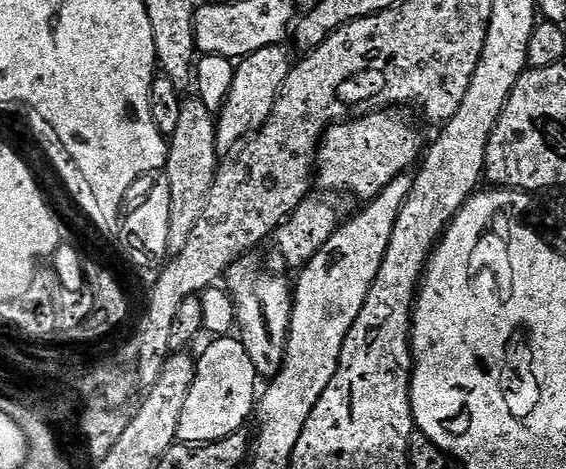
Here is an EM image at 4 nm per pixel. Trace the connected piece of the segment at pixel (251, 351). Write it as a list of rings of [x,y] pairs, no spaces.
[[[253,256],[240,258],[223,279],[237,313],[236,333],[241,339],[258,377],[271,380],[285,359],[286,336],[289,335],[290,312],[293,310],[292,285],[289,279],[263,270]]]

